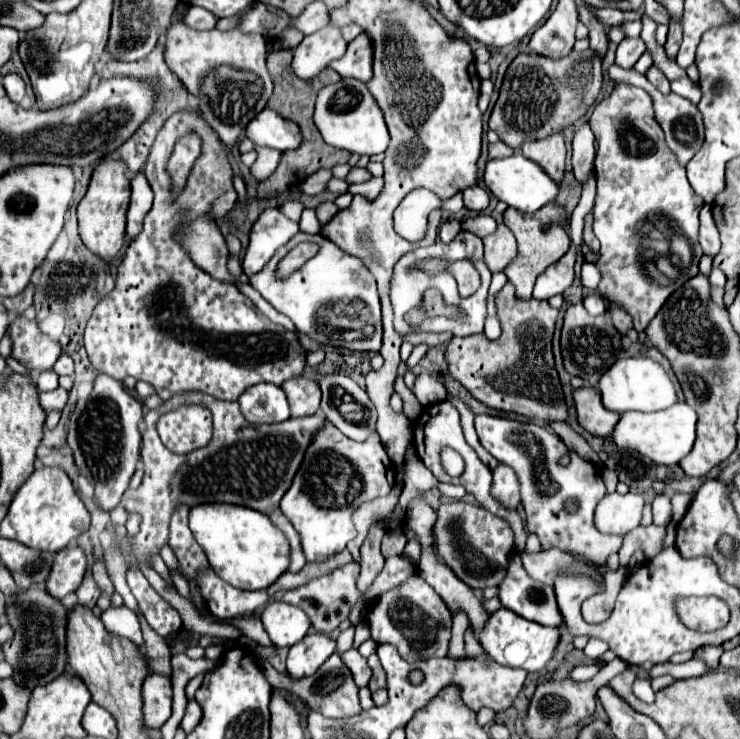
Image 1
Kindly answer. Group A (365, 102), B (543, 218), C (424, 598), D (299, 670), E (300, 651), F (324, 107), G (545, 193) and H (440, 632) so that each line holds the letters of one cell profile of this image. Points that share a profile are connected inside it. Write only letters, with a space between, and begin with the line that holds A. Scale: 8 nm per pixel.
A F
B
C H
D E
G

